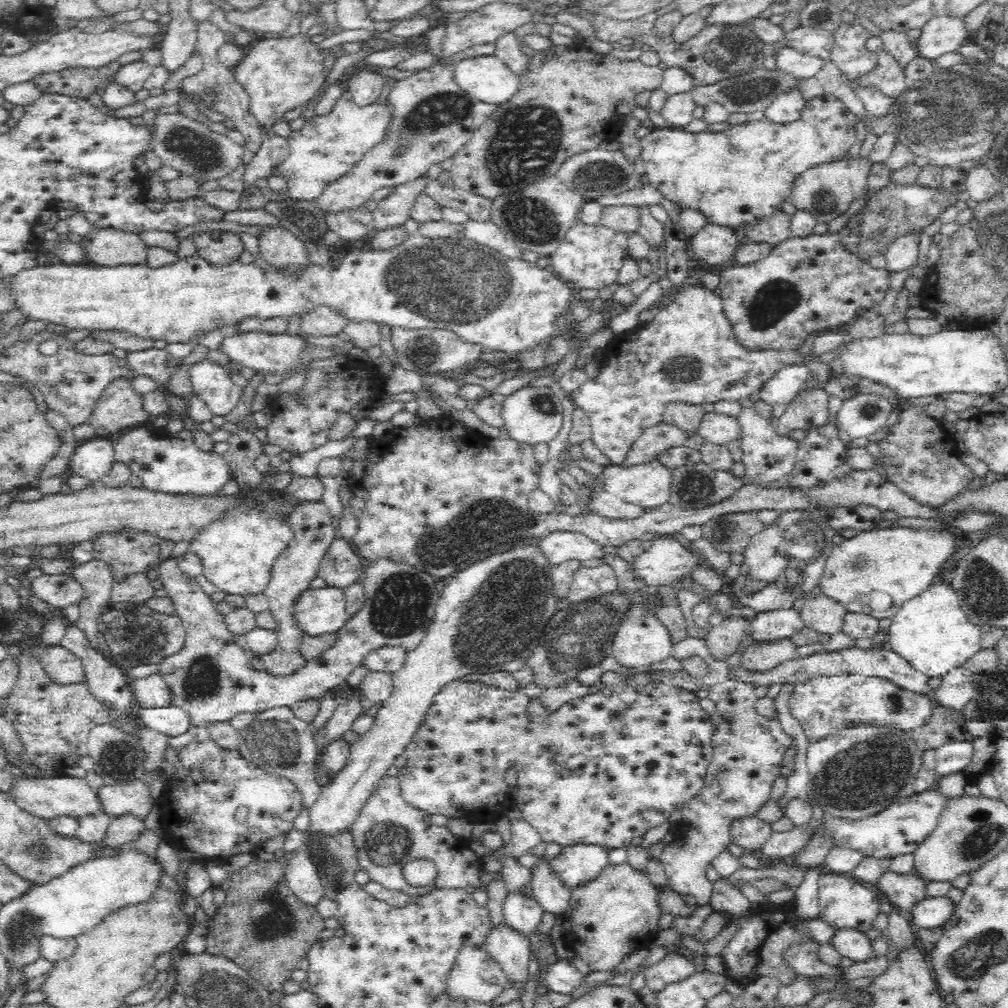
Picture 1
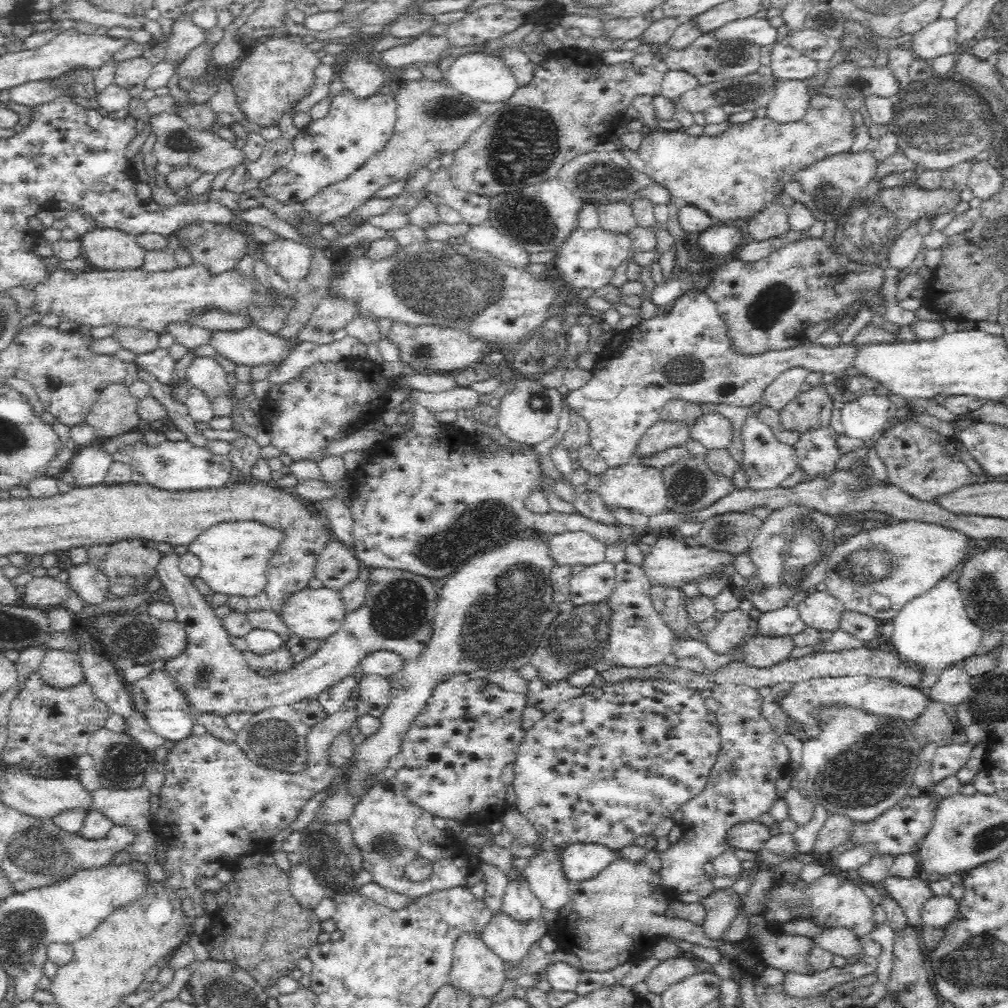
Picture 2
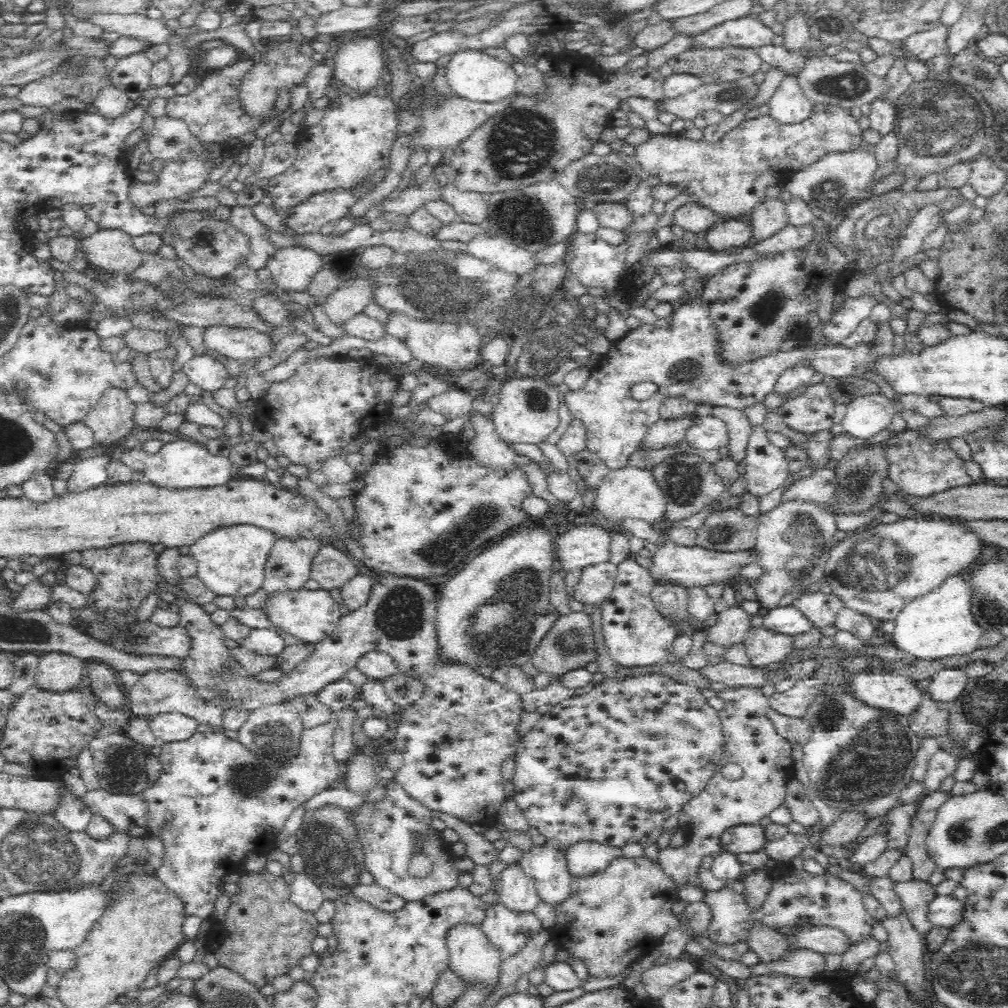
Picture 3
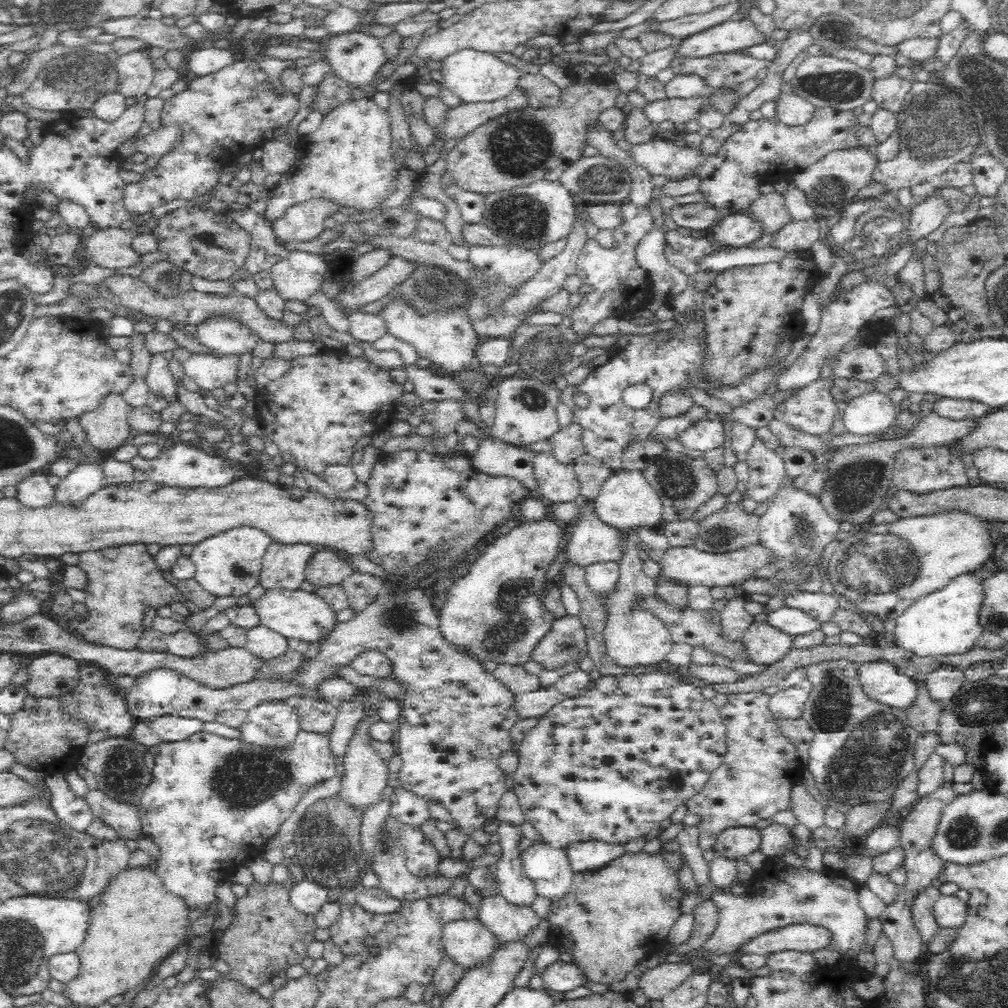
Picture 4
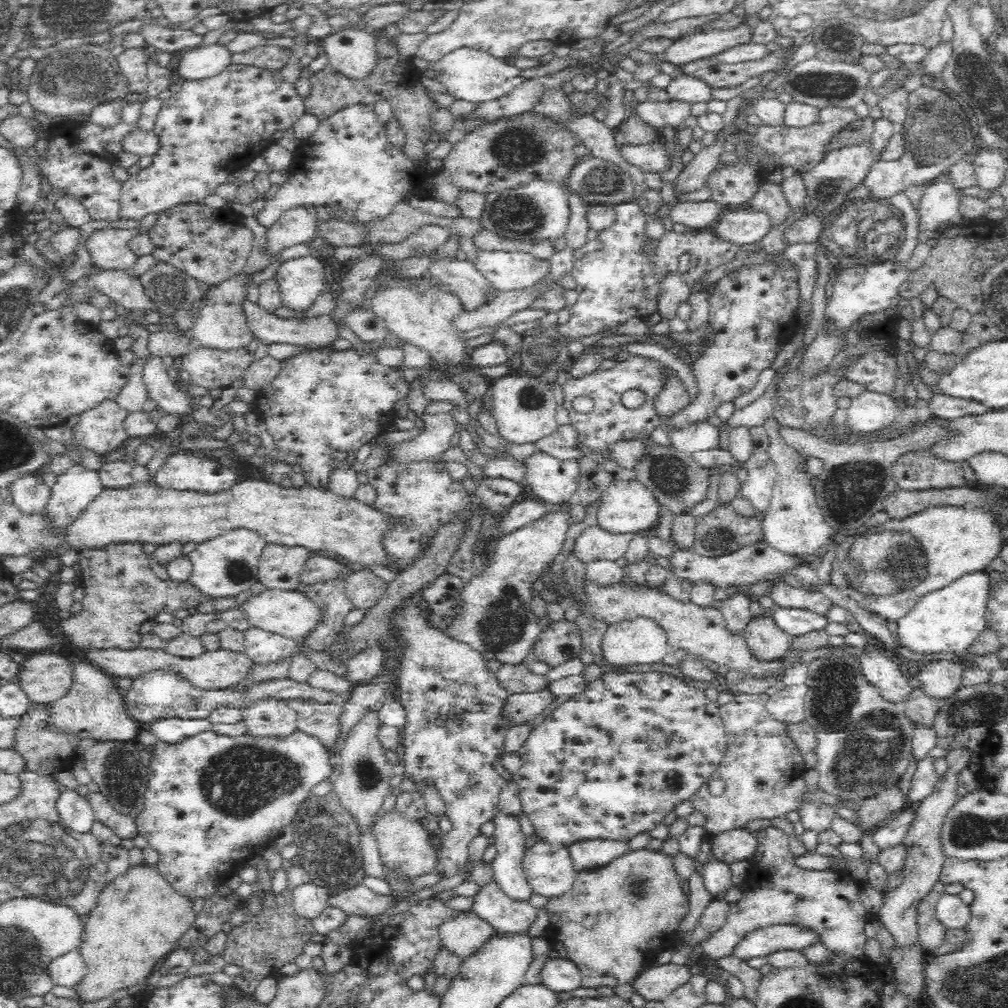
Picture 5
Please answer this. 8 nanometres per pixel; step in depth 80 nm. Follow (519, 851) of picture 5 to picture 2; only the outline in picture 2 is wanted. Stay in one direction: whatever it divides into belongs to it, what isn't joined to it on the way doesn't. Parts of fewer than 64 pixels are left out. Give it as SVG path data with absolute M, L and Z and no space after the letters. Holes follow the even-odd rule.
M522 878L520 882L508 883L501 906L501 913L506 914L507 918L528 926L542 918L542 910L543 907L530 890L526 878Z

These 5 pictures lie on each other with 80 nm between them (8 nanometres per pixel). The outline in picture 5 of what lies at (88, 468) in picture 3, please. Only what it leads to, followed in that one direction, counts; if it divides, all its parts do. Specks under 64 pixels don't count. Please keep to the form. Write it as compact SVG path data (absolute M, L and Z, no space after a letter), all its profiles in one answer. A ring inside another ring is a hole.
M76 464L58 476L58 480L51 488L46 511L56 518L57 526L62 526L66 518L74 518L104 488L98 471Z

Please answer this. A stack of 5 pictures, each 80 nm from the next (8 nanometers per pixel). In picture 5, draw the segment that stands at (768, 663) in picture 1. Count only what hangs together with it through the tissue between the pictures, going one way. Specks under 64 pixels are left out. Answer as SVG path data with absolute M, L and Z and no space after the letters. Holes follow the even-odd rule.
M772 616L753 617L741 635L752 657L760 662L780 660L795 643L789 634L776 626Z

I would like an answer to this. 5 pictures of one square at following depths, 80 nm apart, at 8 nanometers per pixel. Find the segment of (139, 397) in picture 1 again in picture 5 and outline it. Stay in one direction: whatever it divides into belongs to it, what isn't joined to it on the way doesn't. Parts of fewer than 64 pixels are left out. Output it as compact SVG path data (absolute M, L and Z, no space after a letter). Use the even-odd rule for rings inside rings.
M104 398L98 406L81 414L78 424L70 432L82 448L94 451L98 456L106 455L127 442L129 435L123 424L128 413L126 409L120 407L115 398Z

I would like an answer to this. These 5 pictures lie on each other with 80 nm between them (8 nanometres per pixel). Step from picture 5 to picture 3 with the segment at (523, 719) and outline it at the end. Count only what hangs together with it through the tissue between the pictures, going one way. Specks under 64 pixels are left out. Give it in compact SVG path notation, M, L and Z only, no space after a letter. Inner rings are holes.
M560 678L554 679L543 689L533 688L531 691L520 693L523 700L523 708L542 715L546 714L553 706L577 694L578 690L572 690Z

